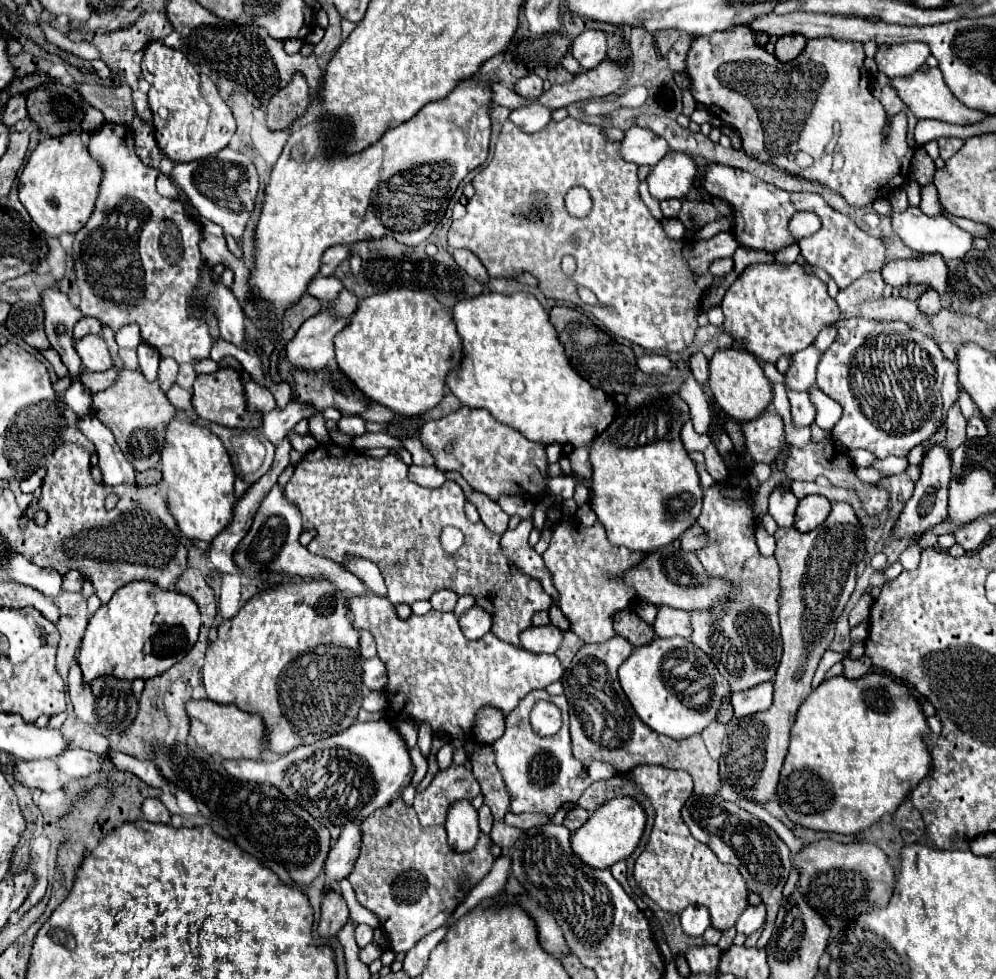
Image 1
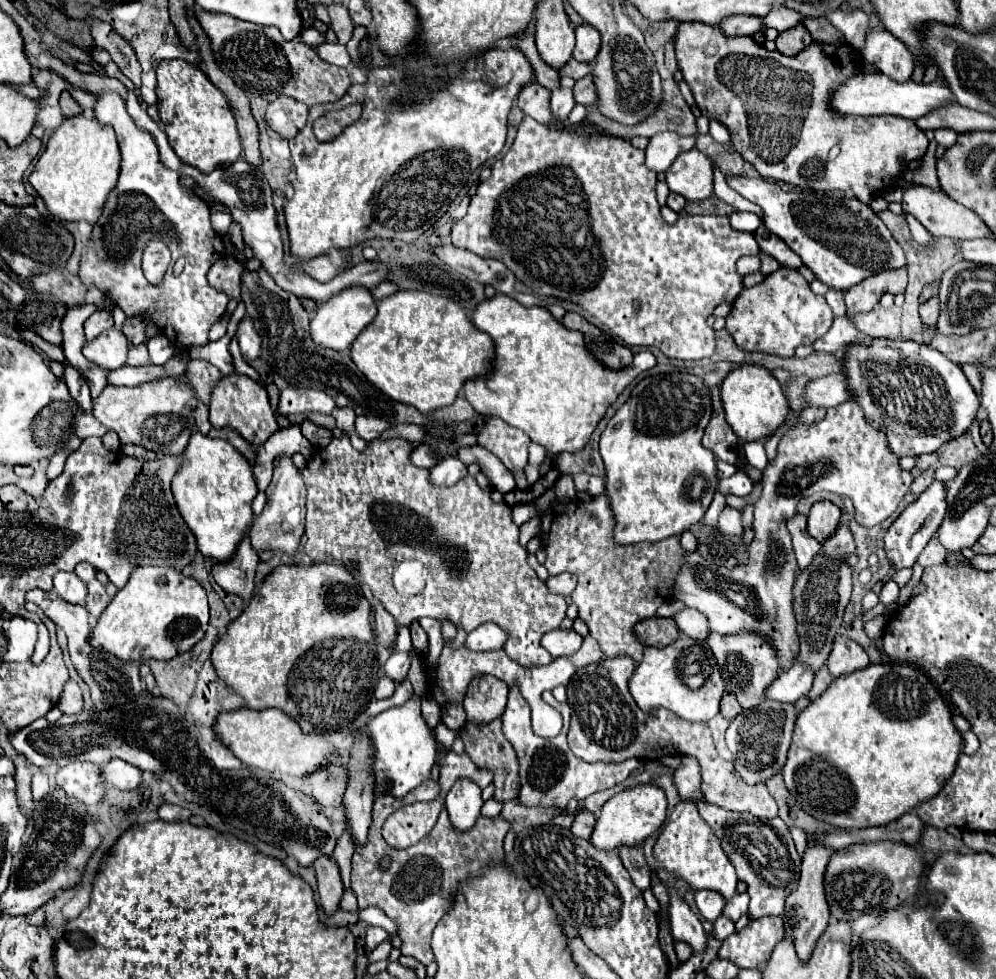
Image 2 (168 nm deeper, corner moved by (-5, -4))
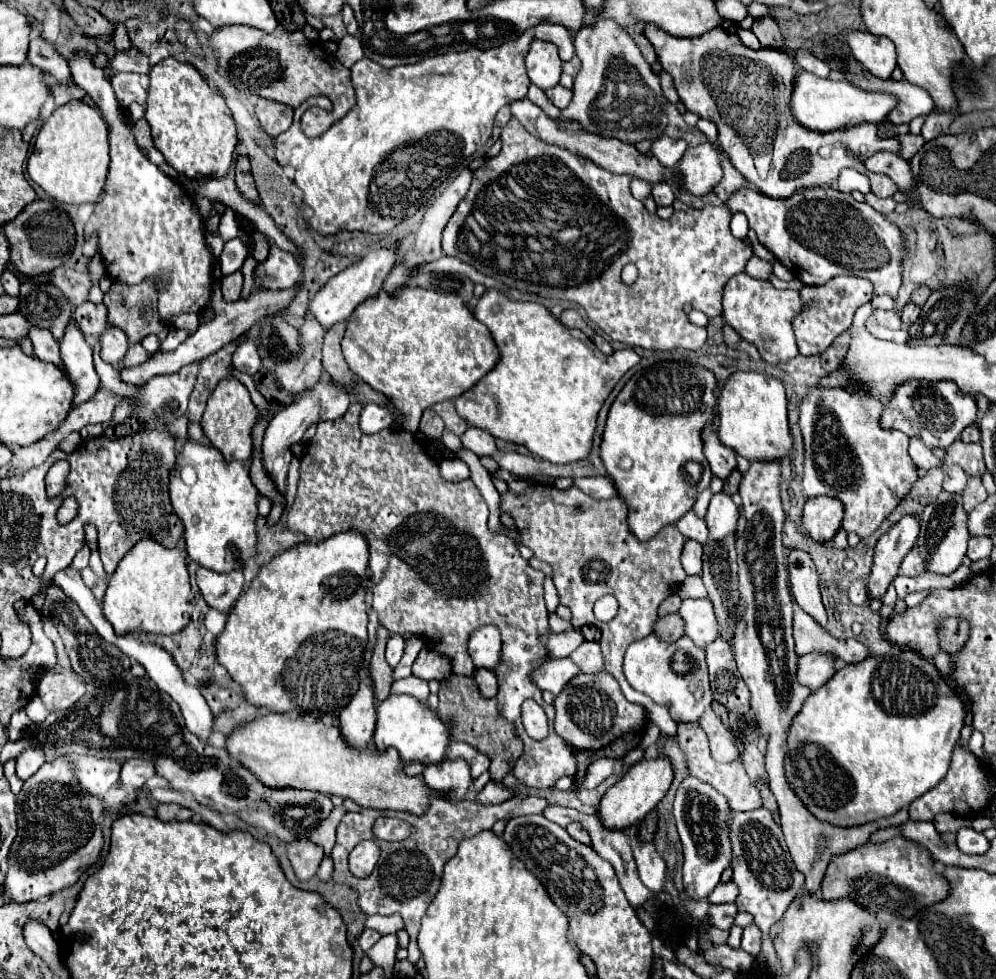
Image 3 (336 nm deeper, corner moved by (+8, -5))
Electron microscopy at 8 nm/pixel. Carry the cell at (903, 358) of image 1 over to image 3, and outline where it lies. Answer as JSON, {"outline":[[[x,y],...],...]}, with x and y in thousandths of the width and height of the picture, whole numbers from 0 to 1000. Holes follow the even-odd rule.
{"outline":[[[912,389],[900,395],[898,406],[894,406],[890,418],[884,424],[884,436],[902,438],[912,446],[922,446],[930,457],[954,457],[964,442],[980,430],[980,412],[976,403],[966,401],[960,391],[924,391]]]}

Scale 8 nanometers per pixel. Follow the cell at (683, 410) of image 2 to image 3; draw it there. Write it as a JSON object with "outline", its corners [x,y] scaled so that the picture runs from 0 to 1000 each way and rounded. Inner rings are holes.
{"outline":[[[675,369],[675,371],[659,371],[635,383],[635,387],[620,401],[614,412],[602,453],[602,469],[608,477],[610,487],[616,491],[618,504],[622,512],[631,518],[631,538],[633,544],[643,553],[655,551],[665,538],[677,536],[685,526],[689,526],[705,499],[709,499],[715,491],[713,475],[705,463],[703,440],[717,430],[717,414],[719,414],[719,387],[717,383],[695,371]]]}

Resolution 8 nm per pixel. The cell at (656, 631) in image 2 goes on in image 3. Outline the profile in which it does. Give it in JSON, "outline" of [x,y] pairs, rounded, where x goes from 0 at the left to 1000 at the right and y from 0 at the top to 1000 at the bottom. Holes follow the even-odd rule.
{"outline":[[[677,626],[677,628],[667,628],[661,630],[659,640],[657,640],[657,649],[665,655],[679,655],[681,651],[687,649],[687,634]]]}

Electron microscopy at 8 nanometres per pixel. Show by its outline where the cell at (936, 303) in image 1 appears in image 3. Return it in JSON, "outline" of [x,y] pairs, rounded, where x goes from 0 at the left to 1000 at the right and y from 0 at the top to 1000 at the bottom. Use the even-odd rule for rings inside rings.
{"outline":[[[912,309],[906,318],[906,328],[910,334],[914,334],[916,330],[920,330],[924,324],[924,312],[918,312],[918,309]]]}

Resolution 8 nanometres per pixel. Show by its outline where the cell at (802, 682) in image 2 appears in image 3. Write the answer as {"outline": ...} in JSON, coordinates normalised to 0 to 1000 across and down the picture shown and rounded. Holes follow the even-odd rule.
{"outline":[[[815,667],[815,669],[807,669],[807,671],[801,673],[799,696],[803,696],[803,700],[807,700],[807,702],[811,702],[815,706],[825,702],[835,689],[837,689],[835,671]]]}

